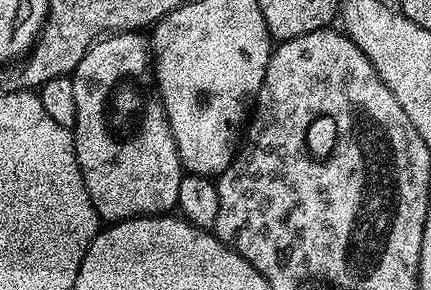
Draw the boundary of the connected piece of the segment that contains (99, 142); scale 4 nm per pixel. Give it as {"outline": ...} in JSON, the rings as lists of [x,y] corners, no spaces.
{"outline":[[[125,32],[123,34],[113,34],[95,42],[86,52],[86,56],[82,56],[82,60],[76,65],[75,70],[70,75],[74,84],[74,100],[78,107],[78,120],[74,127],[76,159],[80,165],[82,180],[86,184],[86,192],[90,196],[92,206],[98,211],[101,219],[108,224],[120,222],[123,218],[163,215],[165,212],[171,211],[178,200],[178,184],[182,177],[182,167],[180,165],[180,157],[178,156],[178,148],[174,144],[174,136],[170,132],[170,124],[168,123],[164,106],[160,102],[159,97],[152,96],[152,98],[148,98],[148,89],[151,91],[154,86],[154,63],[149,50],[149,39],[143,33]]]}

